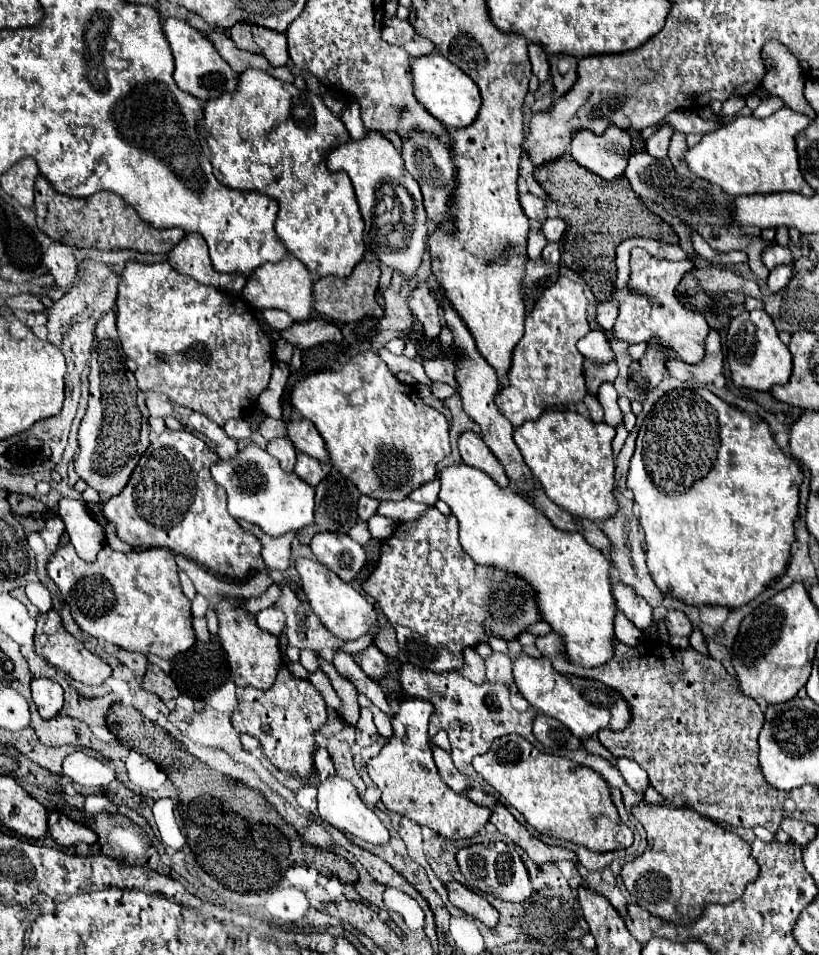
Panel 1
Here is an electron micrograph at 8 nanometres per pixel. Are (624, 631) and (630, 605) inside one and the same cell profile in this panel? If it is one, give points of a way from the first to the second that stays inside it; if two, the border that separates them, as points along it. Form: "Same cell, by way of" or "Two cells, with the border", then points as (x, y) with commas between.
Two cells, with the border (618, 610), (635, 627), (646, 633)

